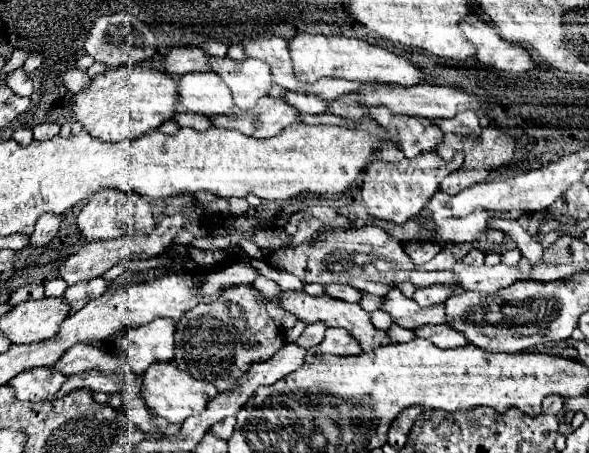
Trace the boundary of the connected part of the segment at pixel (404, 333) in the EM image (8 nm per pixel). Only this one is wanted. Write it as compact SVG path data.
M397 324L391 325L387 330L388 336L394 343L406 343L415 338L414 331L400 327Z

